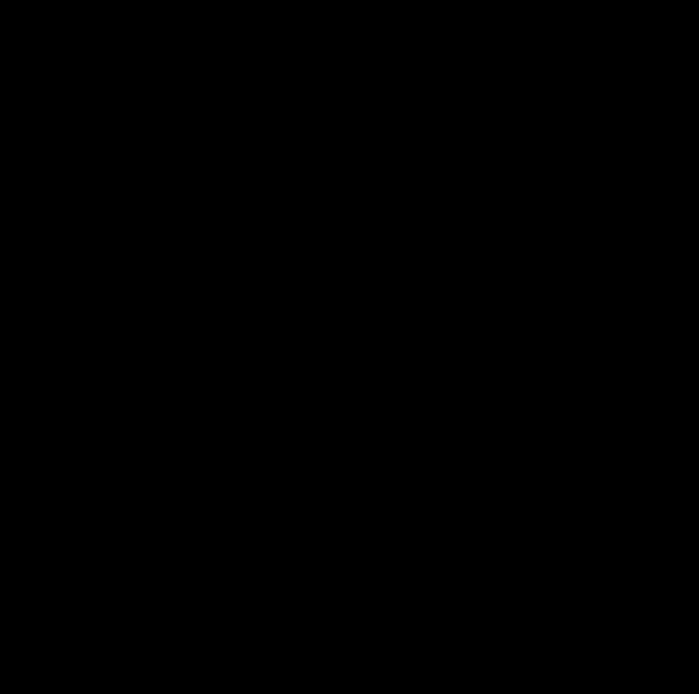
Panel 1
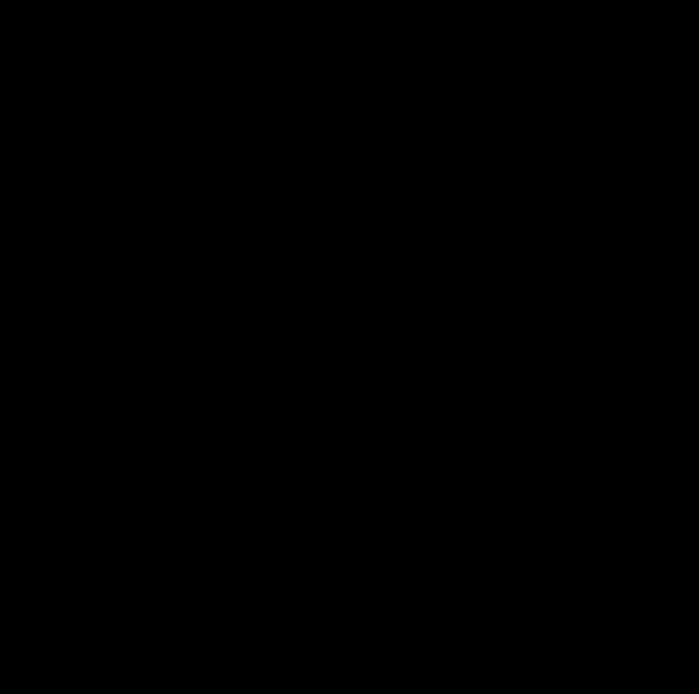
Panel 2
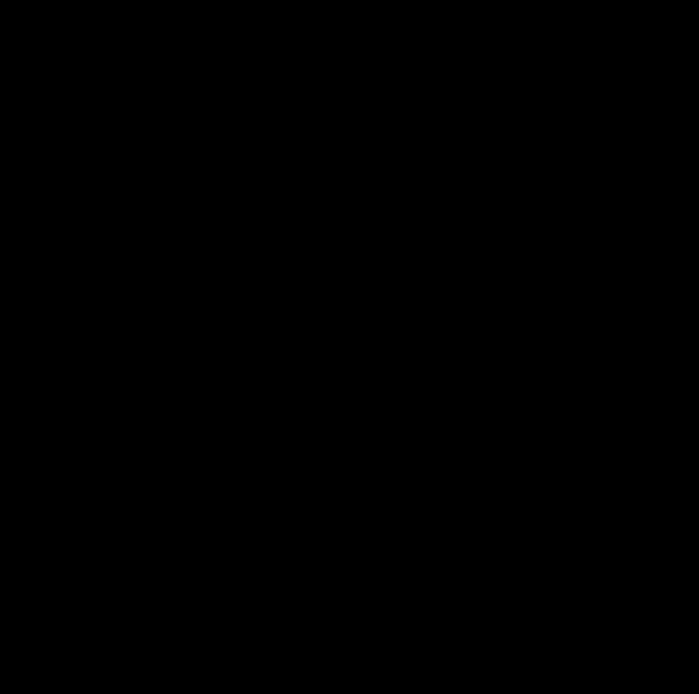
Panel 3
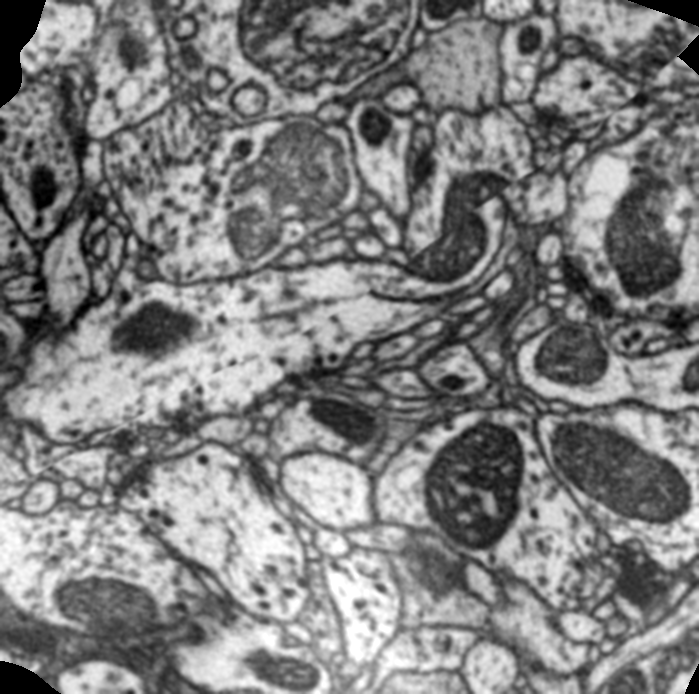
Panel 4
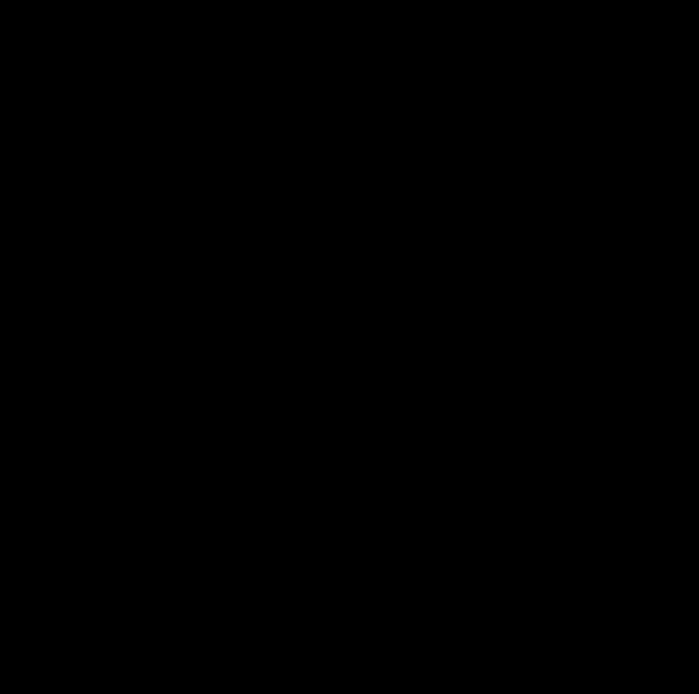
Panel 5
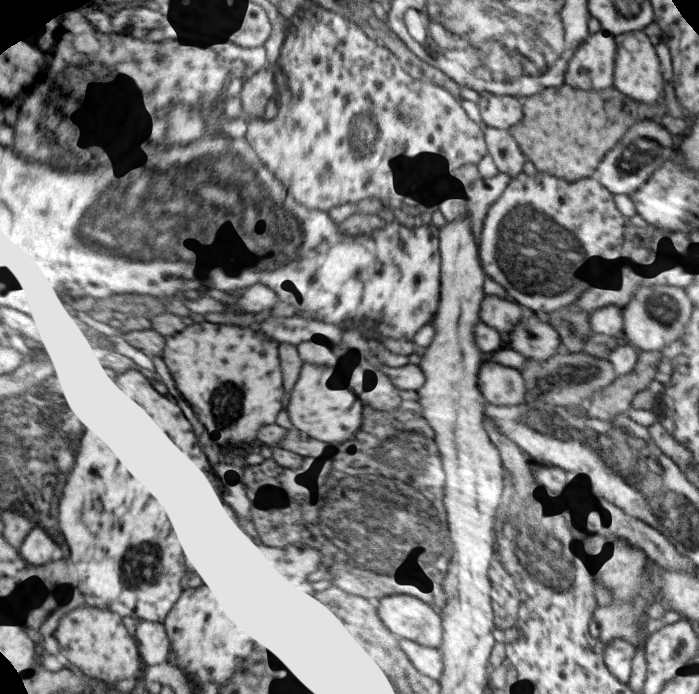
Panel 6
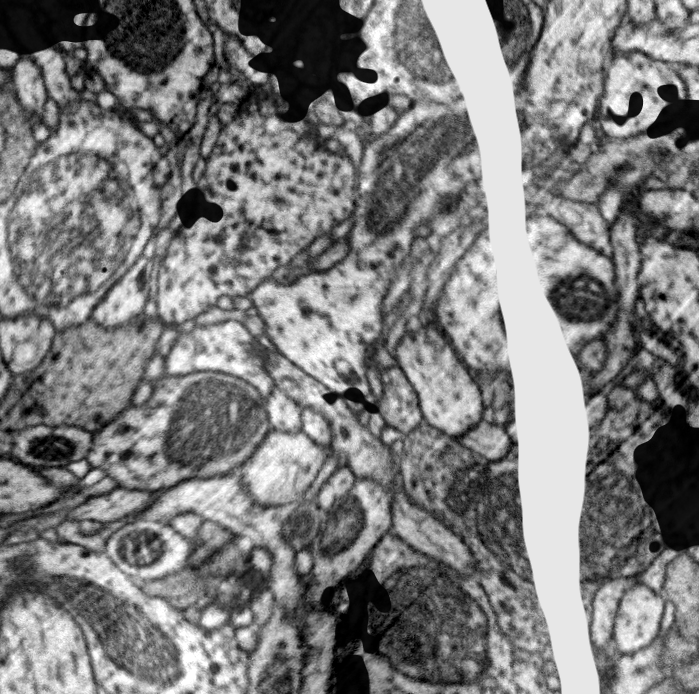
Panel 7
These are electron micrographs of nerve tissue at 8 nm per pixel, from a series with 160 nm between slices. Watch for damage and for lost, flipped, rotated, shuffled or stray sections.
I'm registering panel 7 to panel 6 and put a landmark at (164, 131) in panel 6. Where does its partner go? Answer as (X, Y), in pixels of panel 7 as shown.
(402, 92)

